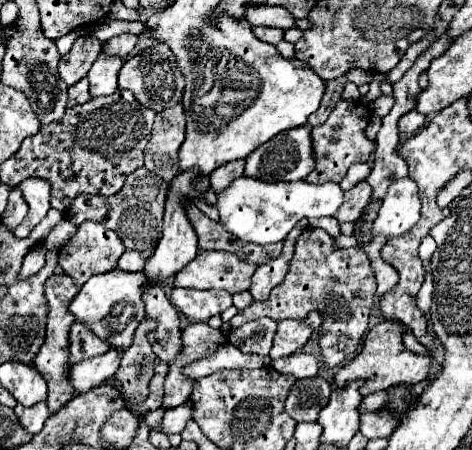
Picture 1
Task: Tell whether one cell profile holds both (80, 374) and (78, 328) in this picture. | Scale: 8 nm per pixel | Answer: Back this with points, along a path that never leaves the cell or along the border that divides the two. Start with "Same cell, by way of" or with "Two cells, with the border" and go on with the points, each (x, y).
Two cells, with the border (71, 365), (103, 354), (110, 347)

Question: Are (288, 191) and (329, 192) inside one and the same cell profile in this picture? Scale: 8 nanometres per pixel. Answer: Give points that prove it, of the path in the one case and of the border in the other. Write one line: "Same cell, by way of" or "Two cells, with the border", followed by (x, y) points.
Same cell, by way of (308, 194)

